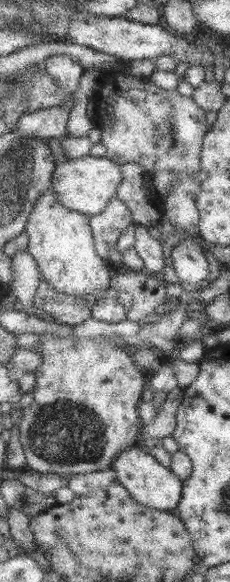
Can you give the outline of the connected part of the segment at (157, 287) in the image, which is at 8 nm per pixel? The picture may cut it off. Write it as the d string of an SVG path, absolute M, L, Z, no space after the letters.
M143 271L114 274L112 288L131 294L133 303L128 308L127 318L136 323L154 314L156 308L162 306L168 297L168 294L162 296L160 280L156 280L152 274Z

